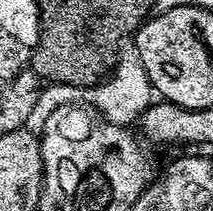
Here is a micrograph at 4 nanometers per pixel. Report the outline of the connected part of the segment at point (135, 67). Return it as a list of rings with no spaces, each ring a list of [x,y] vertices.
[[[125,49],[119,53],[117,62],[107,78],[101,83],[96,83],[94,87],[70,87],[64,83],[47,83],[39,92],[37,105],[29,116],[26,128],[36,133],[42,132],[49,113],[53,113],[53,109],[61,105],[70,103],[84,103],[86,106],[94,107],[109,123],[131,125],[131,122],[134,124],[146,108],[152,105],[151,95],[153,96],[153,88],[149,81],[149,73],[145,71],[145,65],[136,52]]]

